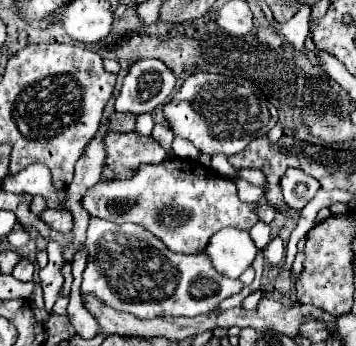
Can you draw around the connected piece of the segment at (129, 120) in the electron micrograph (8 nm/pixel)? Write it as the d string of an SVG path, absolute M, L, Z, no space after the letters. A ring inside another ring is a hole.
M112 112L108 122L110 122L112 132L134 132L136 130L136 114L130 114L130 112Z

